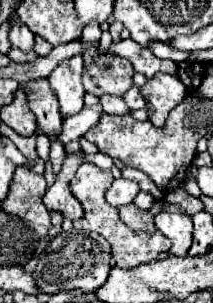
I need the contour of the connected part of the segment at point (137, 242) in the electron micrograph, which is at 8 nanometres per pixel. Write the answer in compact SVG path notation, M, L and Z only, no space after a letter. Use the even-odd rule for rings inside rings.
M83 163L77 171L77 175L73 177L71 181L71 191L73 195L79 199L79 203L83 205L83 221L81 223L75 223L77 229L81 231L95 231L99 235L103 235L111 247L113 247L113 257L117 261L117 267L123 267L123 269L131 269L135 265L141 265L141 263L149 263L149 261L155 261L159 253L167 253L171 243L169 239L161 233L161 231L155 231L155 233L147 233L147 231L133 231L129 229L121 219L119 219L119 211L117 207L111 207L107 201L105 201L105 191L111 187L113 183L113 175L111 171L103 171L99 169L97 165L93 163Z

